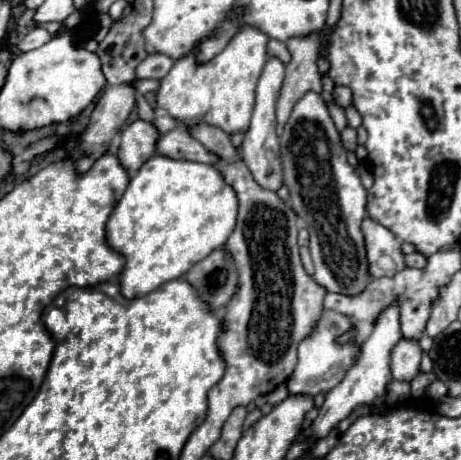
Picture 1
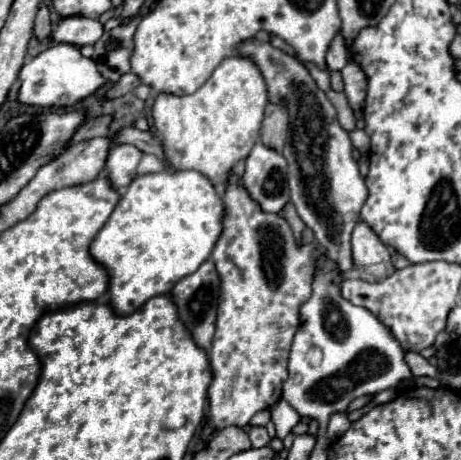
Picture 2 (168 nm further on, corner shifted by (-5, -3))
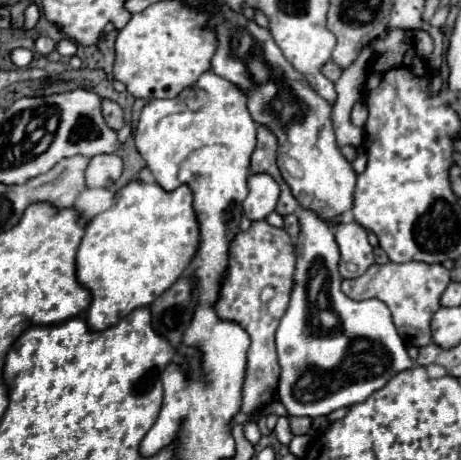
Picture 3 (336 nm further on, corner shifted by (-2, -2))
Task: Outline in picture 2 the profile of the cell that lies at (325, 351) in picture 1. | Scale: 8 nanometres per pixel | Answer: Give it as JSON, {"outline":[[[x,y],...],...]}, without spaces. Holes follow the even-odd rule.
{"outline":[[[320,250],[320,258],[316,260],[316,272],[314,272],[314,294],[310,296],[310,302],[302,304],[300,318],[302,326],[294,334],[294,342],[288,356],[288,380],[284,382],[282,398],[304,418],[318,420],[320,426],[326,426],[330,416],[336,412],[346,412],[348,404],[354,398],[360,396],[374,396],[382,390],[396,388],[404,380],[412,380],[410,366],[404,360],[404,350],[400,342],[370,314],[370,310],[362,306],[354,306],[352,302],[346,302],[340,296],[340,284],[334,282],[334,278],[342,278],[342,272],[338,270],[338,264],[326,256],[324,250]]]}

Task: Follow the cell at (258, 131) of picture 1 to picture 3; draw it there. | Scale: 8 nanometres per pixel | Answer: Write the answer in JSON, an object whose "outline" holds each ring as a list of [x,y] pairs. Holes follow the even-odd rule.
{"outline":[[[251,173],[247,183],[249,195],[243,201],[243,211],[251,221],[265,219],[279,201],[279,183],[269,173]]]}

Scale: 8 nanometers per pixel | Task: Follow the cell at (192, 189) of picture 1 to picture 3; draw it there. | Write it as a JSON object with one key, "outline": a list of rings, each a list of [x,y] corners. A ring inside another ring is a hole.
{"outline":[[[131,181],[121,187],[113,207],[89,221],[77,251],[77,279],[93,293],[87,309],[89,327],[107,329],[133,309],[151,305],[189,269],[199,241],[201,231],[189,185],[165,191],[157,183]]]}

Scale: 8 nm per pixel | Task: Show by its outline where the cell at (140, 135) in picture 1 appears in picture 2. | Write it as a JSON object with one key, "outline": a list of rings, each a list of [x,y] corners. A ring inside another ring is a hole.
{"outline":[[[122,144],[114,146],[106,158],[106,178],[112,188],[128,186],[136,178],[136,166],[142,158],[142,152],[136,146]]]}

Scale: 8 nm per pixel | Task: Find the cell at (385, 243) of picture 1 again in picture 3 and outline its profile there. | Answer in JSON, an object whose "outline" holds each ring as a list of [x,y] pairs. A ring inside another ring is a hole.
{"outline":[[[339,223],[337,225],[337,245],[341,251],[341,265],[339,271],[343,277],[347,277],[347,263],[355,263],[359,267],[357,275],[365,273],[373,263],[373,247],[367,239],[367,231],[359,223]]]}

